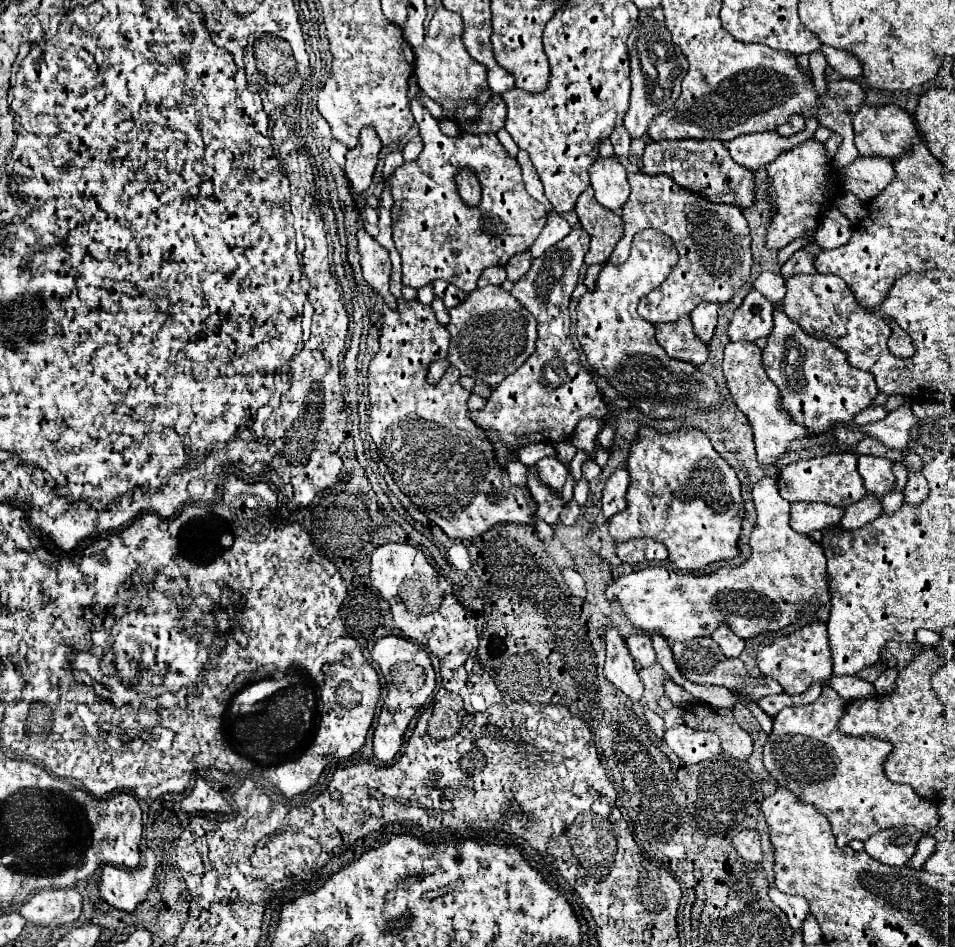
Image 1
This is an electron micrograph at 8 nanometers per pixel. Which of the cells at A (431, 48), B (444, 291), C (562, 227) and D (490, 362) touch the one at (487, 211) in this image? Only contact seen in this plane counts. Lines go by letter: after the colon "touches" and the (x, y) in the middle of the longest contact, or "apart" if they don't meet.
A: touches (417, 82)
B: touches (453, 285)
C: touches (539, 232)
D: touches (481, 274)

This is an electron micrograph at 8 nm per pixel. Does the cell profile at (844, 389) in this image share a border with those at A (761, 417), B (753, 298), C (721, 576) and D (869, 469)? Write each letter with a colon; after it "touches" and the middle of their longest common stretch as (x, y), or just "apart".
A: touches (779, 395)
B: touches (772, 320)
C: touches (837, 425)
D: apart

